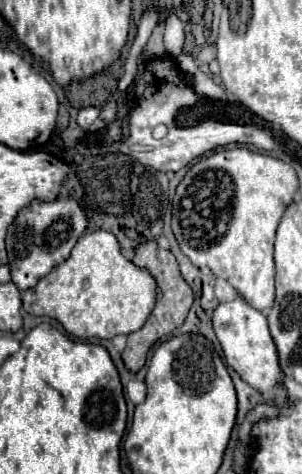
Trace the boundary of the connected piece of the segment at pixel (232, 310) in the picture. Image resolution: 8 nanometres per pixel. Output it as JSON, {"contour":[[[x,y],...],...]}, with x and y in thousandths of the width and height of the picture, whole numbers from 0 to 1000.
{"contour":[[[778,631],[765,639],[725,639],[705,665],[705,694],[712,694],[719,715],[732,719],[752,770],[772,774],[811,808],[825,808],[851,825],[937,821],[944,791],[930,791],[917,732],[891,703],[884,669],[864,656],[851,656],[844,648],[825,648],[811,631]]]}

